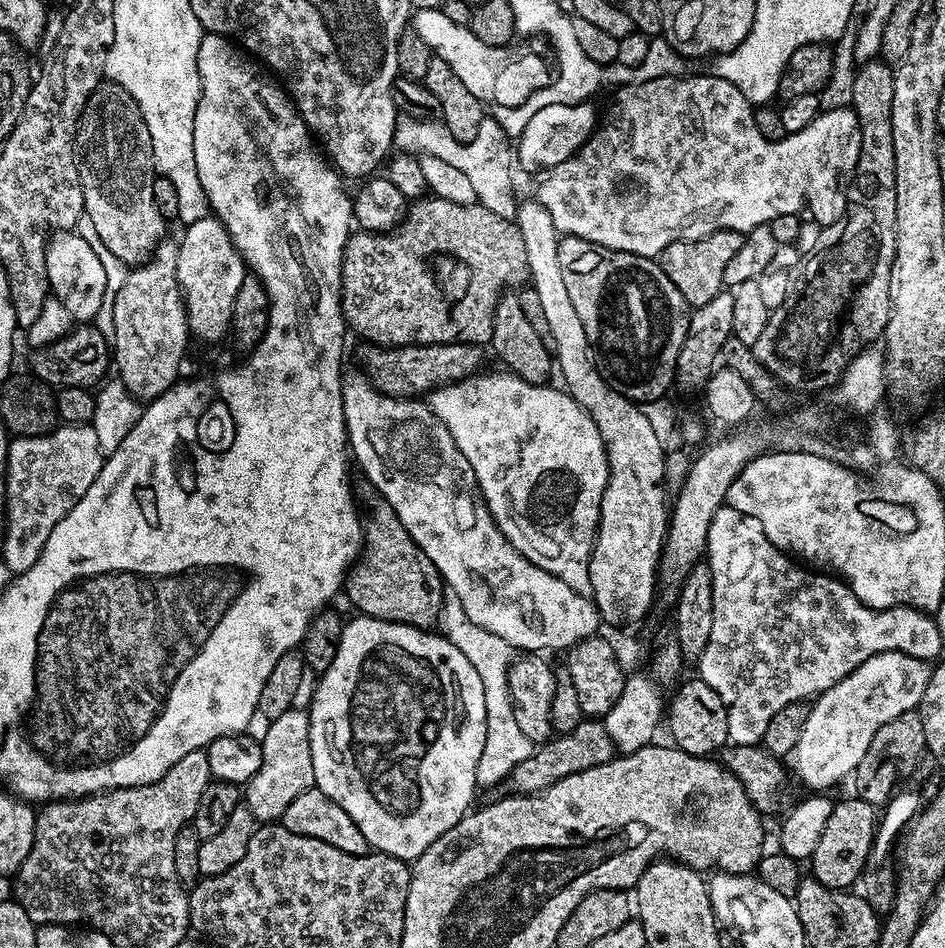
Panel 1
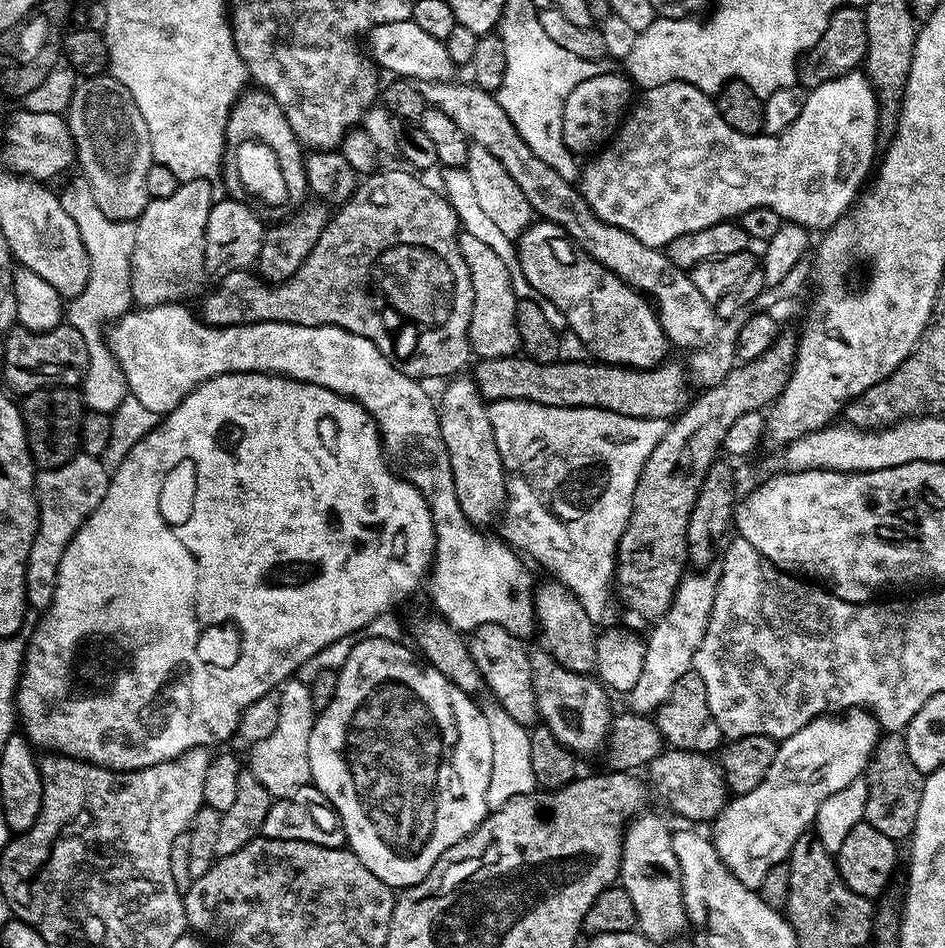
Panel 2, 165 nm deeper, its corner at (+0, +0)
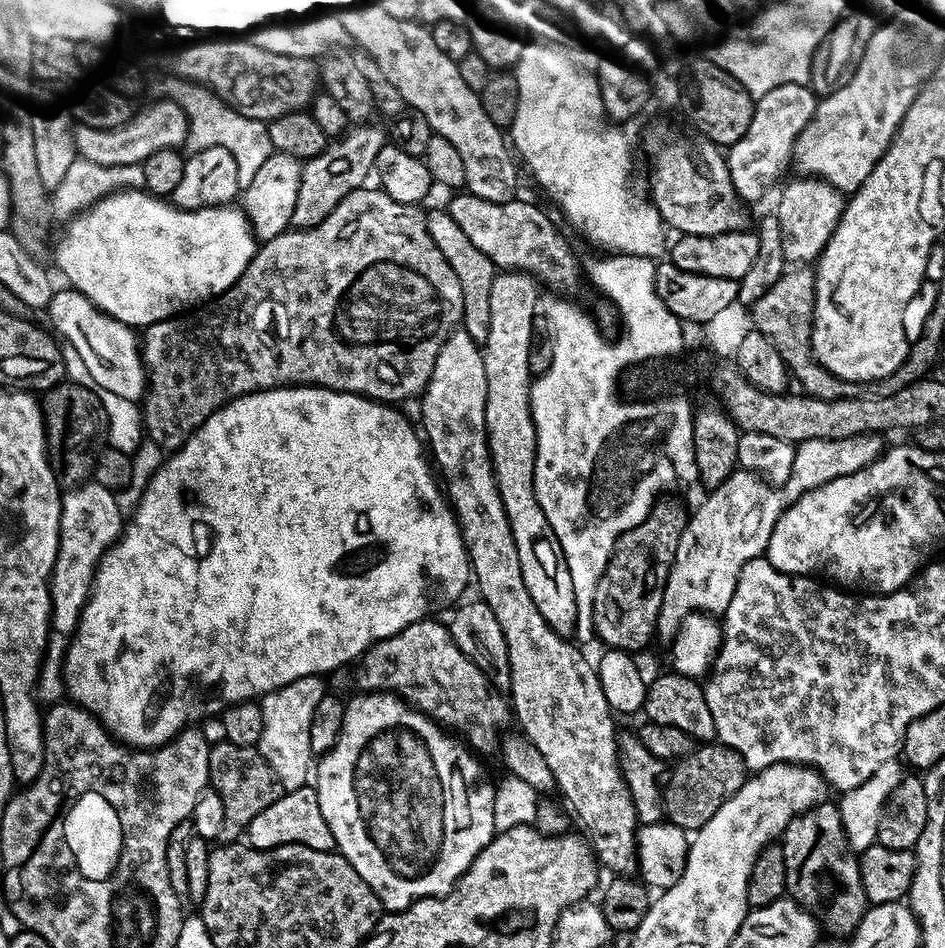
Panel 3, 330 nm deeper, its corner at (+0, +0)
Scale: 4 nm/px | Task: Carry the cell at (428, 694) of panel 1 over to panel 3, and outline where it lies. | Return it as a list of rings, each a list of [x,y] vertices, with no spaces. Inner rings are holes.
[[[391,690],[361,691],[356,695],[360,696],[354,697],[352,701],[349,699],[345,703],[344,721],[338,742],[334,742],[332,749],[323,753],[315,765],[314,787],[318,794],[318,806],[322,806],[322,818],[326,818],[326,826],[330,826],[330,834],[334,834],[335,851],[344,856],[346,862],[350,862],[350,866],[358,870],[358,874],[362,874],[362,882],[366,882],[370,890],[379,894],[381,909],[385,913],[404,912],[413,900],[421,900],[424,896],[446,895],[456,885],[461,874],[474,862],[476,855],[492,841],[492,837],[498,831],[494,818],[496,790],[491,783],[488,785],[484,781],[484,772],[476,761],[477,753],[461,743],[451,731],[445,730],[424,713],[417,712],[407,700],[401,699]]]

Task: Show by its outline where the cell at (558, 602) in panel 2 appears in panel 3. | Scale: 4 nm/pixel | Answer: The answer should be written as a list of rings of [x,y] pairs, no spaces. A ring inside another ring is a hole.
[[[519,270],[501,271],[490,286],[490,334],[482,346],[486,370],[486,434],[498,494],[514,534],[514,546],[518,546],[522,582],[526,582],[526,591],[534,606],[538,606],[538,614],[546,618],[550,630],[568,638],[575,633],[578,616],[574,582],[570,579],[570,566],[562,554],[562,546],[534,494],[536,427],[530,406],[534,379],[530,370],[530,342],[532,323],[538,318],[536,288],[537,281]]]

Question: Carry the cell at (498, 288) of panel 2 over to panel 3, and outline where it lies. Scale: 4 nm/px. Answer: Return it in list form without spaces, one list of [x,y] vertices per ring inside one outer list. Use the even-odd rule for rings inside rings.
[[[447,207],[427,209],[424,221],[430,238],[434,238],[434,246],[438,246],[442,258],[450,262],[450,270],[454,270],[454,274],[458,276],[458,286],[462,286],[462,331],[470,334],[476,344],[483,346],[490,334],[490,286],[498,269],[490,262],[490,258],[486,258],[486,254],[482,254],[482,250],[478,250],[478,246],[474,246],[474,242],[470,242],[470,238],[466,238],[458,222],[454,222],[454,218],[448,213]]]

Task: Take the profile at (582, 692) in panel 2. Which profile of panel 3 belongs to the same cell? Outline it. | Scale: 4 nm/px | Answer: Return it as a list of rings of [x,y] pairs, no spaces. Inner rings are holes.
[[[457,330],[446,338],[442,350],[438,350],[438,358],[430,374],[430,383],[424,388],[420,402],[426,448],[442,477],[446,499],[452,505],[452,511],[456,513],[456,521],[460,523],[460,533],[464,539],[464,547],[468,550],[474,584],[475,587],[476,584],[480,587],[479,599],[483,600],[486,606],[490,606],[490,610],[494,610],[494,618],[498,618],[498,626],[502,626],[502,638],[506,638],[512,683],[510,708],[514,713],[515,723],[516,720],[520,723],[519,731],[528,737],[530,743],[538,746],[538,754],[546,758],[546,766],[550,766],[550,774],[554,774],[556,779],[556,788],[568,799],[567,807],[574,816],[576,811],[576,816],[584,827],[583,835],[595,852],[597,861],[603,867],[605,864],[612,874],[631,873],[636,868],[638,821],[630,790],[626,786],[624,775],[620,773],[617,717],[606,702],[606,694],[602,694],[600,674],[593,661],[591,664],[575,648],[577,645],[571,639],[550,630],[546,618],[538,614],[538,606],[534,606],[534,601],[526,591],[526,582],[522,582],[518,546],[514,546],[514,534],[510,530],[502,498],[498,494],[488,449],[484,354],[481,345],[476,344],[474,338],[470,338],[470,334]]]

